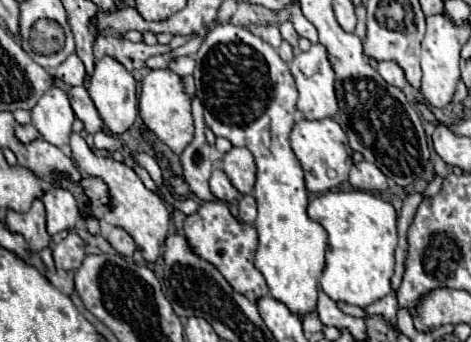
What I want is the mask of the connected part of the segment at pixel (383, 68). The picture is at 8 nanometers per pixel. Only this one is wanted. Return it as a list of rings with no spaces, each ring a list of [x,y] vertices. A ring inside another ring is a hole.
[[[379,62],[377,70],[379,70],[381,78],[383,78],[387,84],[391,84],[391,86],[395,86],[395,88],[399,88],[399,90],[403,90],[403,88],[407,86],[407,80],[405,80],[405,76],[403,76],[403,70],[401,70],[395,62]]]

